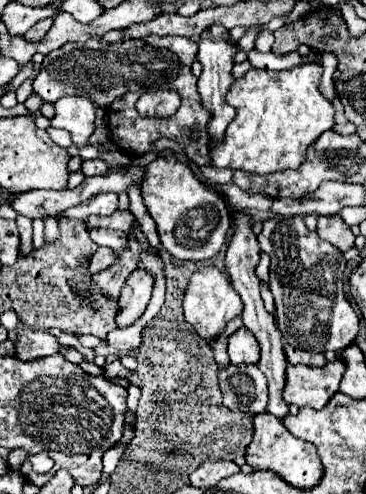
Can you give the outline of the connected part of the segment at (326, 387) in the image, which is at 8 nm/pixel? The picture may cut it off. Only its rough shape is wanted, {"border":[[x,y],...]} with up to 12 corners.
{"border":[[341,359],[325,367],[287,365],[283,399],[323,409],[345,373]]}

